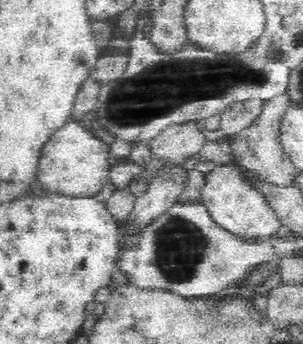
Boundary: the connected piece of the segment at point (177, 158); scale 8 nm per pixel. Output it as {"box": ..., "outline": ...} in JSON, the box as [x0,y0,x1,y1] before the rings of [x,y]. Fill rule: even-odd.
{"box":[148,122,207,165],"outline":[[[196,122],[166,126],[155,139],[148,142],[153,161],[161,165],[185,163],[200,153],[207,140]]]}

